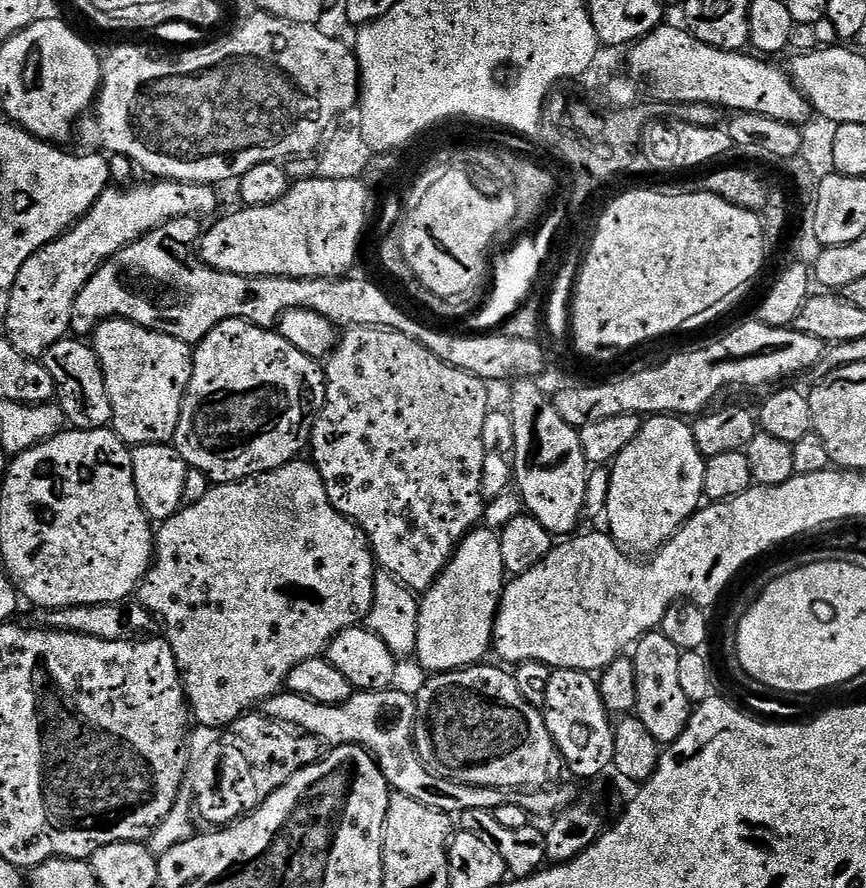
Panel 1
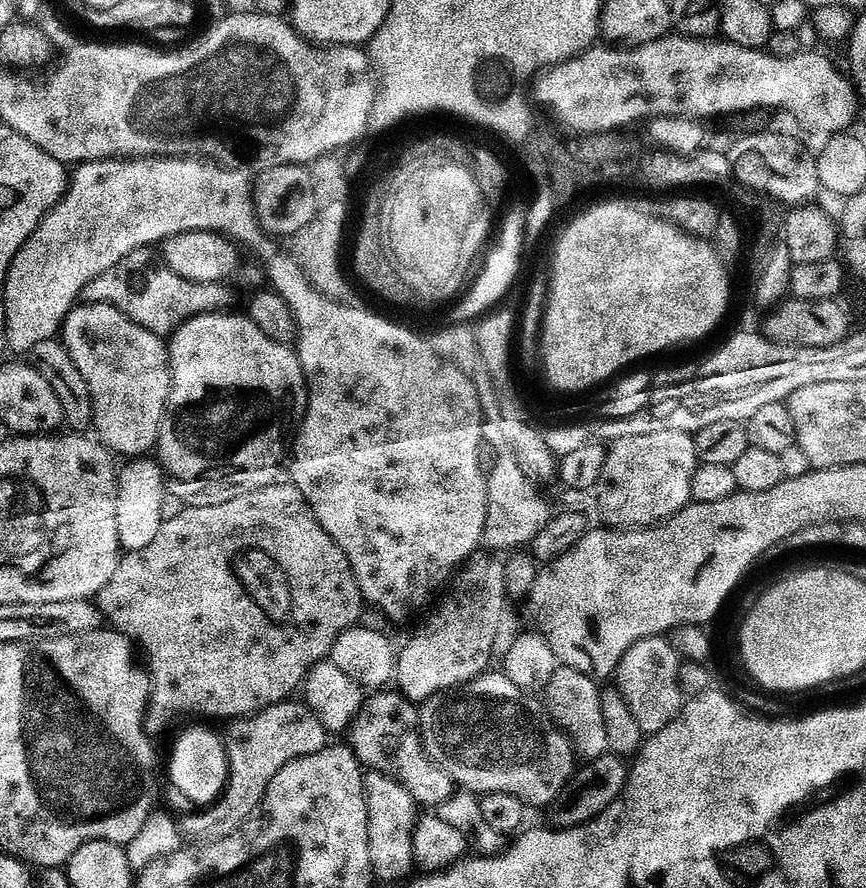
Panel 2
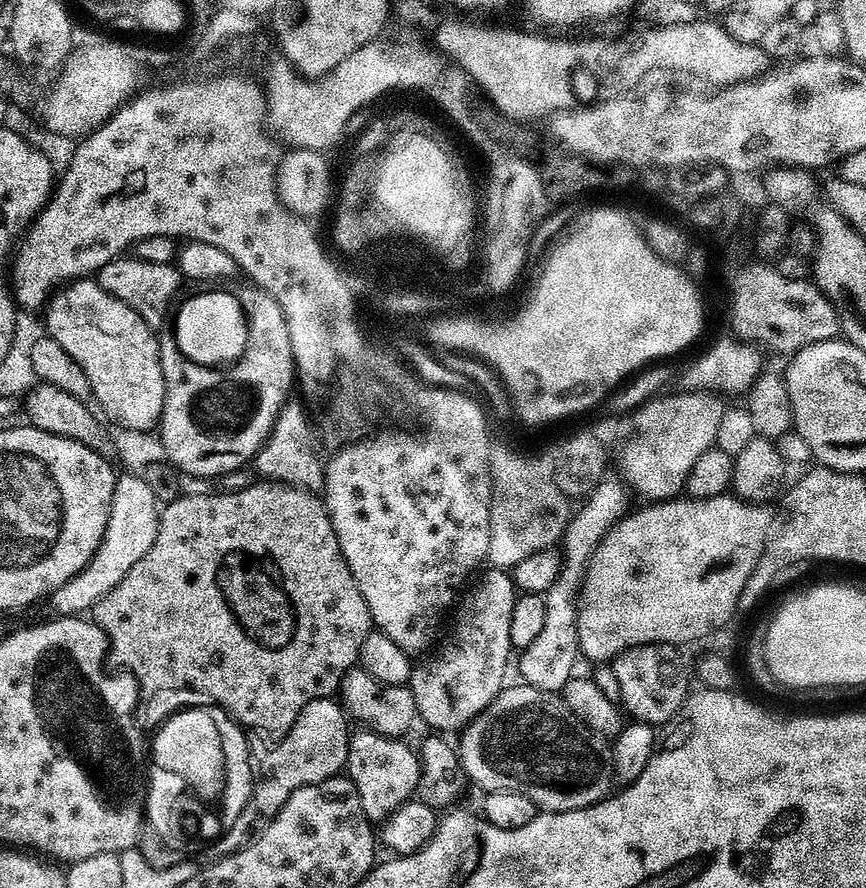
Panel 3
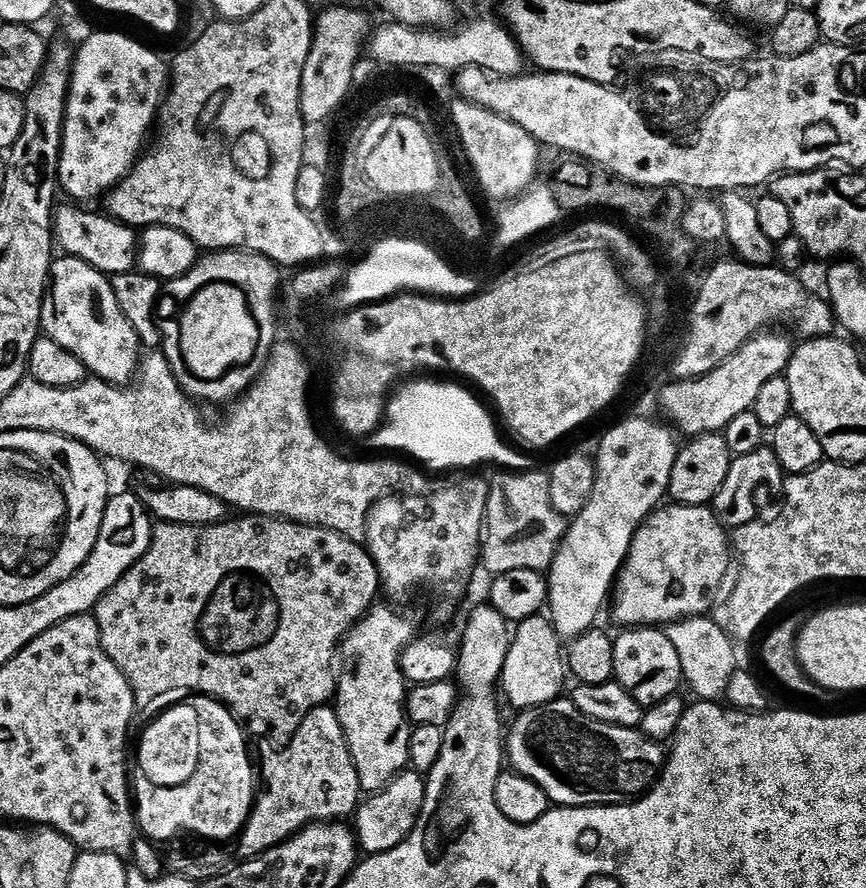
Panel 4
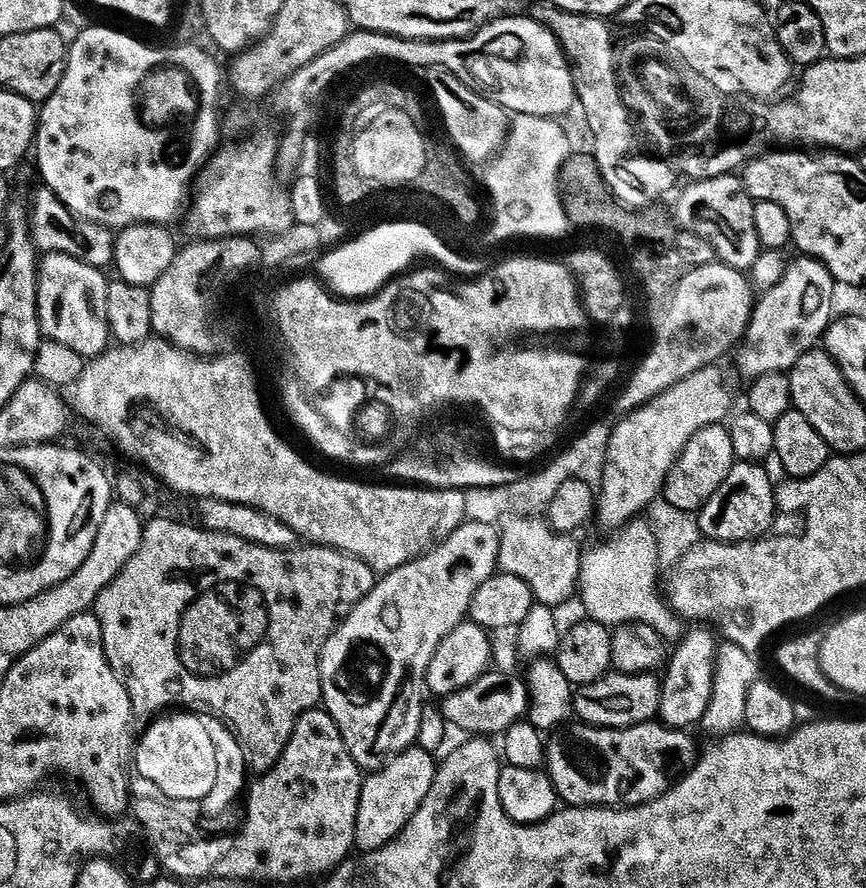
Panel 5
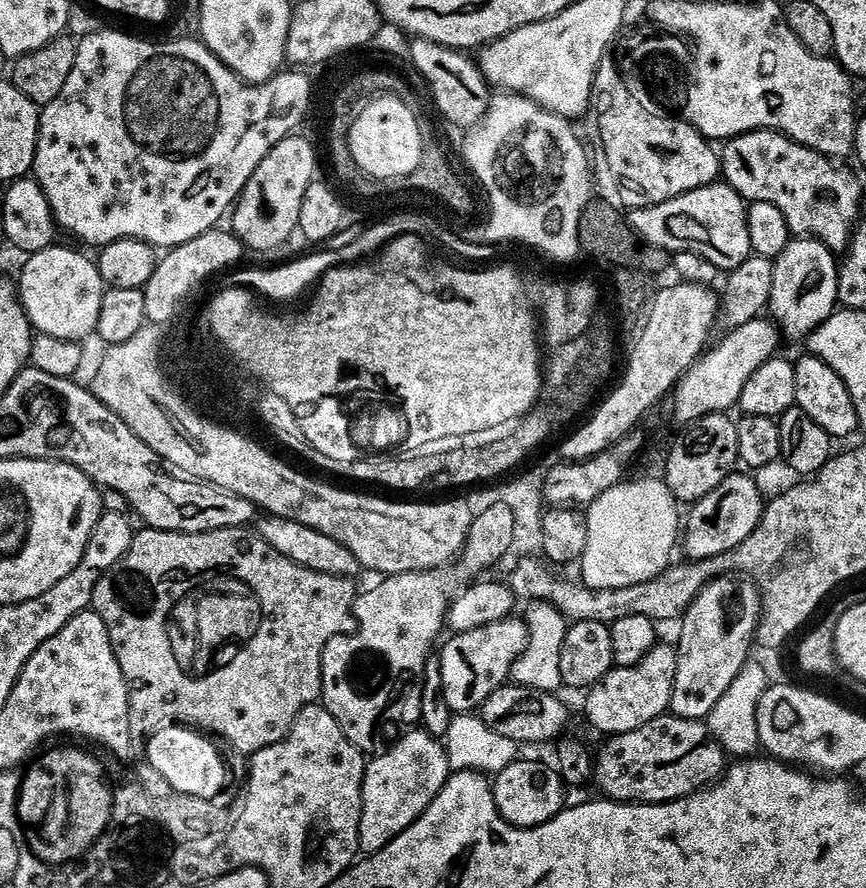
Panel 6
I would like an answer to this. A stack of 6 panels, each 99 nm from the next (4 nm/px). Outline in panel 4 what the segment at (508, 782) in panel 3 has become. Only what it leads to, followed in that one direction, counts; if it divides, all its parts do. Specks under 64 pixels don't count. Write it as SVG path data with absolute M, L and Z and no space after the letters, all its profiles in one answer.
M559 698L550 701L549 704L538 705L536 708L525 708L517 716L520 717L513 722L512 729L506 732L507 763L509 760L512 763L509 764L511 771L517 772L519 776L525 776L530 782L534 782L540 786L544 793L547 794L549 801L561 808L595 808L597 806L631 802L643 796L656 783L666 763L666 748L663 743L648 739L647 736L635 728L623 728L622 726L614 726L606 722L598 722L594 718L582 714L582 710L578 710L578 706L570 698Z

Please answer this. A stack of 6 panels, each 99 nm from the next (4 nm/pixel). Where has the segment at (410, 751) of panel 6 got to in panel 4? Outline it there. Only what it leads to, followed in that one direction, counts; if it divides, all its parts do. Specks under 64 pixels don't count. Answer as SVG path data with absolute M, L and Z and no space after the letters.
M405 770L396 779L391 780L380 792L371 793L357 807L354 813L354 831L361 849L365 853L375 854L394 850L394 846L403 844L414 830L424 805L425 777L415 770Z

